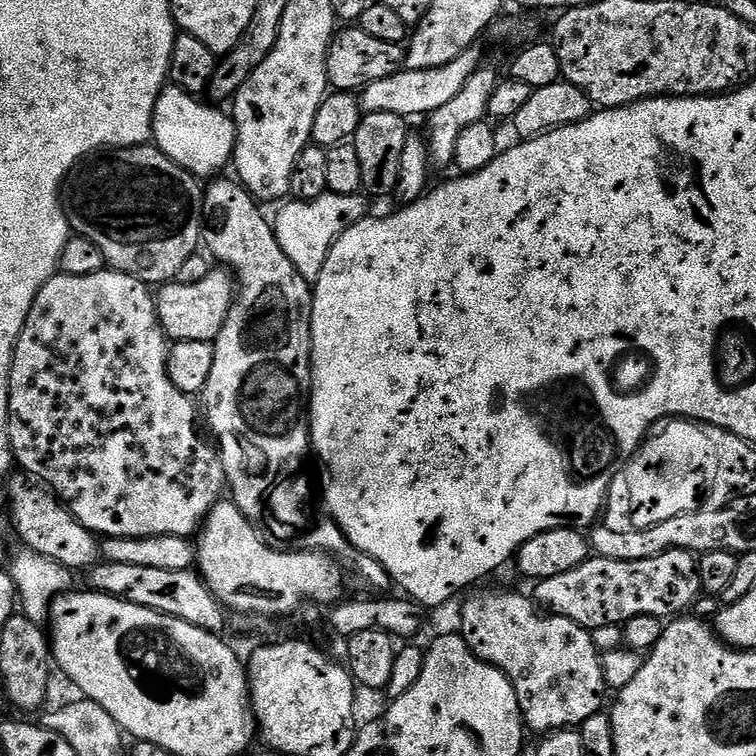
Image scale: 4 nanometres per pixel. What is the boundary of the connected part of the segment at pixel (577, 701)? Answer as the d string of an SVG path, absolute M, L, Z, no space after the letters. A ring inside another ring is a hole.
M480 592L470 597L460 612L458 632L477 658L508 675L518 694L518 706L529 733L547 734L579 729L586 718L598 714L605 707L602 654L594 646L591 631L570 622L570 618L545 614L531 595L523 596L520 592Z

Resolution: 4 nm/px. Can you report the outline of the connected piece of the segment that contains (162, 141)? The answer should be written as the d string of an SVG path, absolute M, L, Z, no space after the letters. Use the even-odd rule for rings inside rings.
M175 86L165 87L154 106L152 140L170 159L178 162L197 178L216 178L224 167L233 163L232 152L236 148L236 123L227 111L219 112L211 103L190 95Z

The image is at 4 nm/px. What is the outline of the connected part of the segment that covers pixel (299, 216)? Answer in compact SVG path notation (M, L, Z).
M323 192L313 200L294 200L279 205L280 213L274 216L274 227L278 246L282 246L282 254L294 262L294 270L302 274L309 282L315 282L318 274L322 274L322 266L326 266L326 258L338 242L341 234L350 226L354 226L359 220L369 215L369 197L364 194L334 194Z

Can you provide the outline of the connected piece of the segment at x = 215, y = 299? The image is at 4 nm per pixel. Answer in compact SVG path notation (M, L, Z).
M213 270L202 278L202 282L178 284L169 282L155 293L156 309L160 315L160 325L164 327L169 341L185 340L186 342L212 342L226 322L226 314L234 299L234 277L228 270Z

